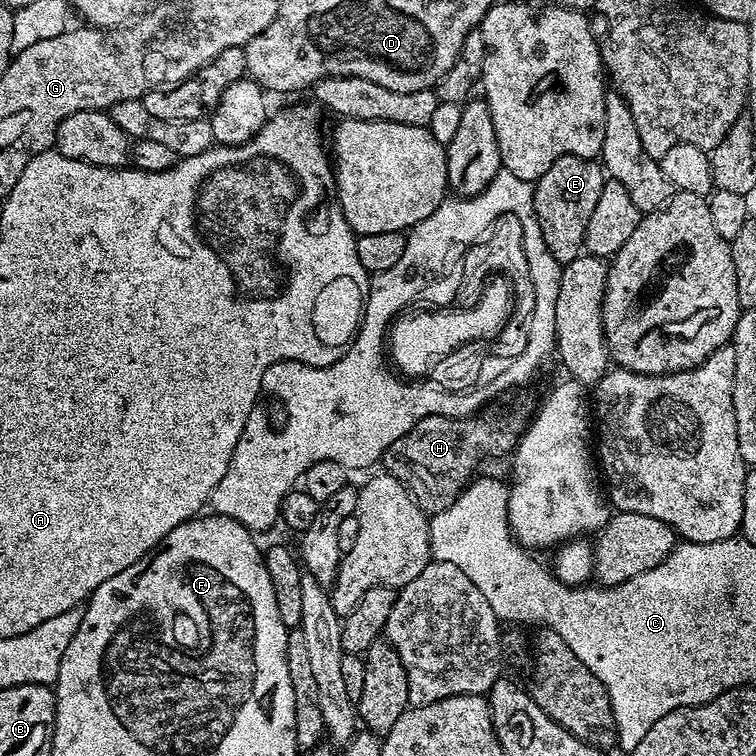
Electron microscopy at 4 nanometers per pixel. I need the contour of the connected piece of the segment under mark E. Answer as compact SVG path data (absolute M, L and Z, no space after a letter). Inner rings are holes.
M563 156L535 181L532 190L532 205L536 215L535 227L538 235L545 239L549 257L563 266L574 262L584 252L586 225L594 215L594 206L602 194L606 173L596 160L577 156ZM540 228L540 229L539 229Z

